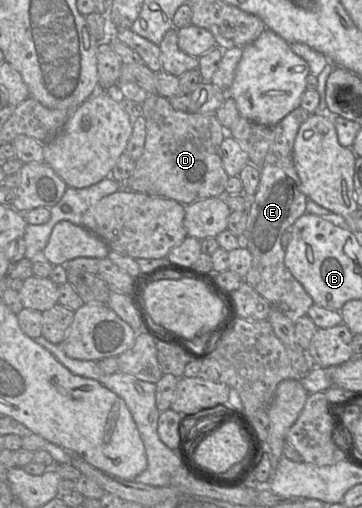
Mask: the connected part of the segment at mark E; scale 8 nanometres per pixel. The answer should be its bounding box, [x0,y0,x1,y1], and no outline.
[243,106,314,324]

